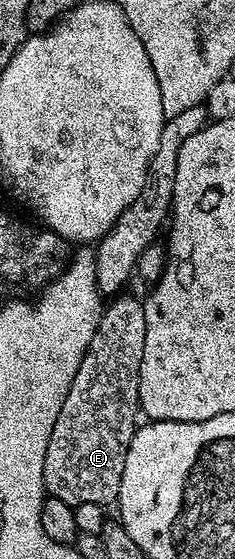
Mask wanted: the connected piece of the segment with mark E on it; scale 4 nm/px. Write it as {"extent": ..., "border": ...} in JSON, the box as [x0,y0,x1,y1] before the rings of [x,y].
{"extent":[44,297,146,507],"border":[[[115,297],[111,301],[115,302],[103,309],[92,344],[88,346],[88,352],[80,362],[80,368],[76,370],[74,382],[68,388],[68,396],[64,396],[60,416],[56,416],[56,424],[52,424],[52,436],[48,436],[48,452],[44,452],[44,484],[47,495],[56,500],[64,500],[73,507],[80,504],[106,506],[117,499],[120,480],[124,476],[124,460],[140,422],[138,385],[146,335],[144,302],[141,297],[122,297]]]}

